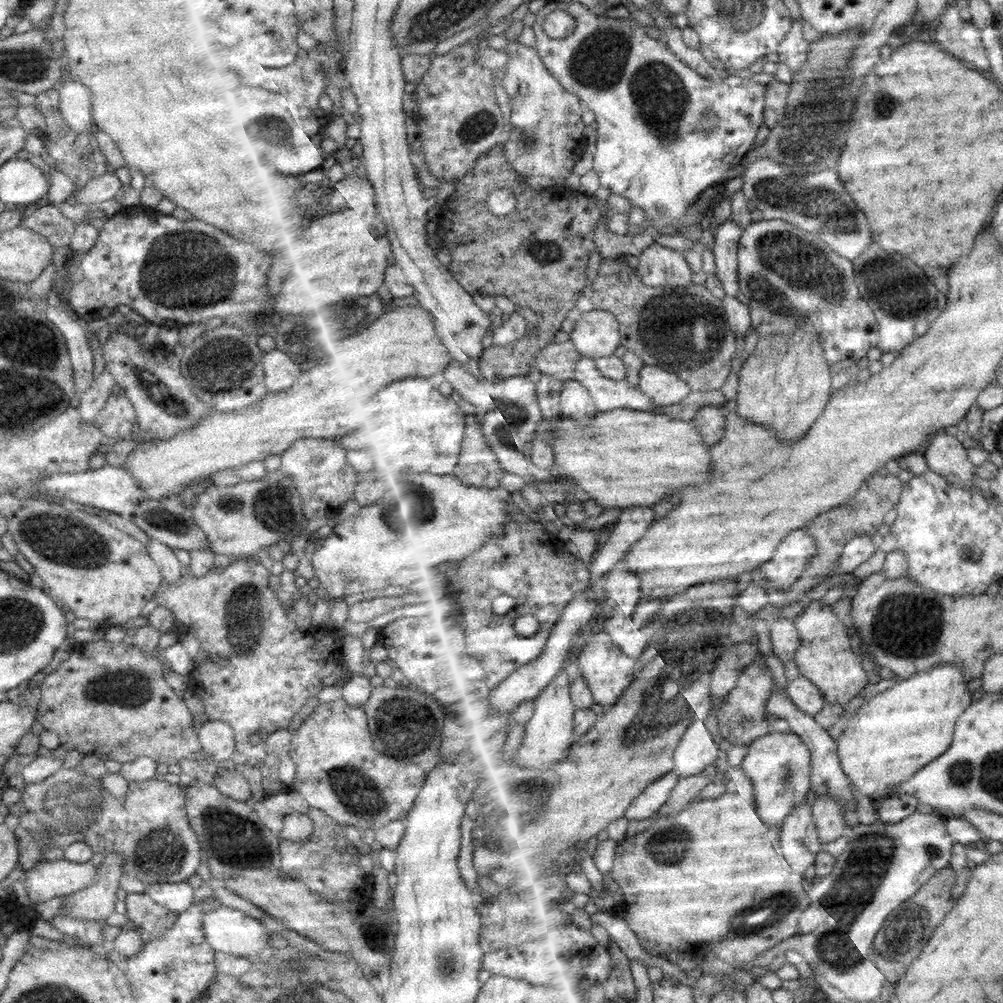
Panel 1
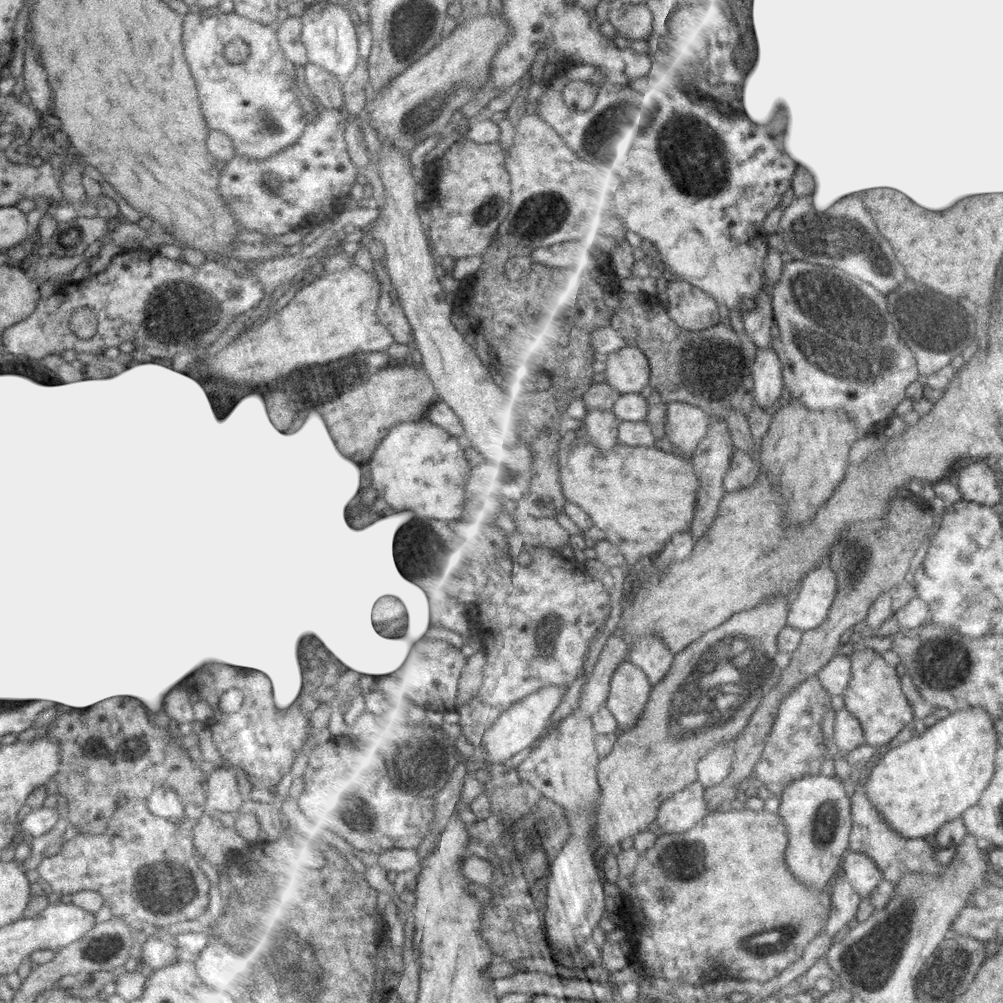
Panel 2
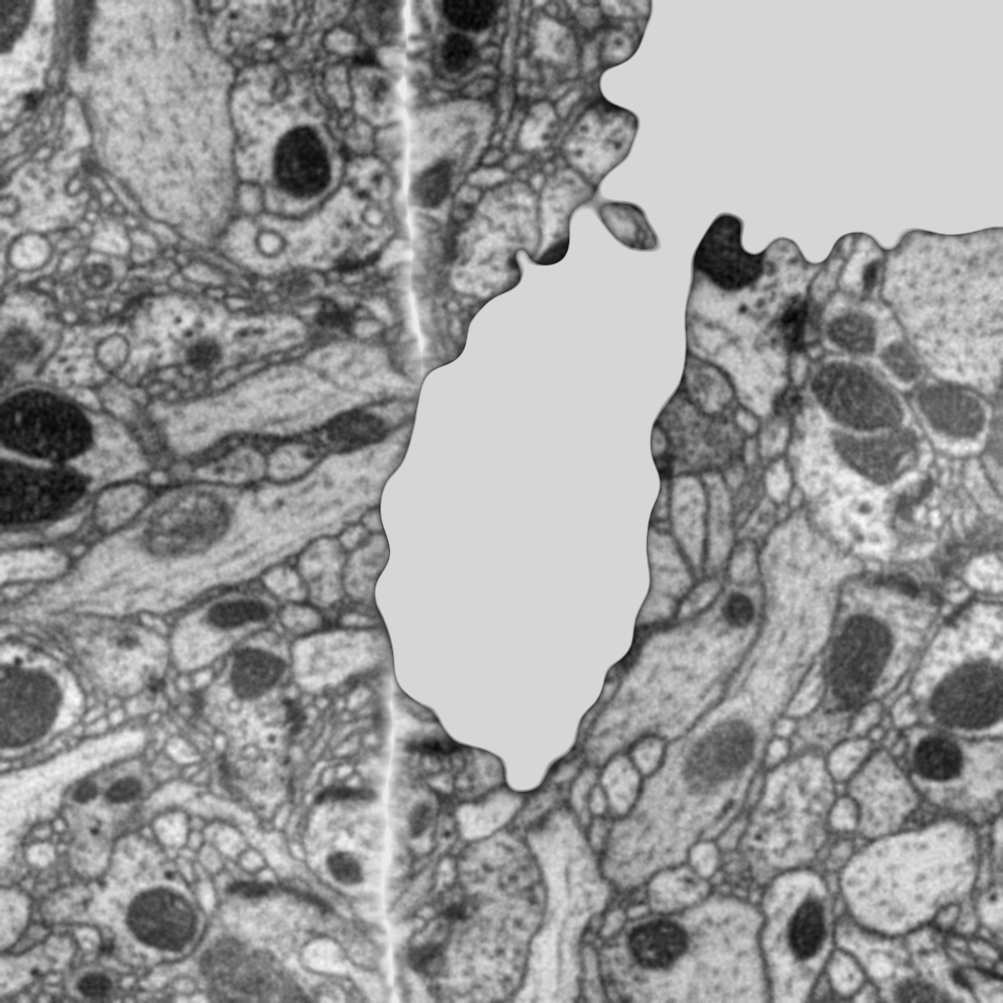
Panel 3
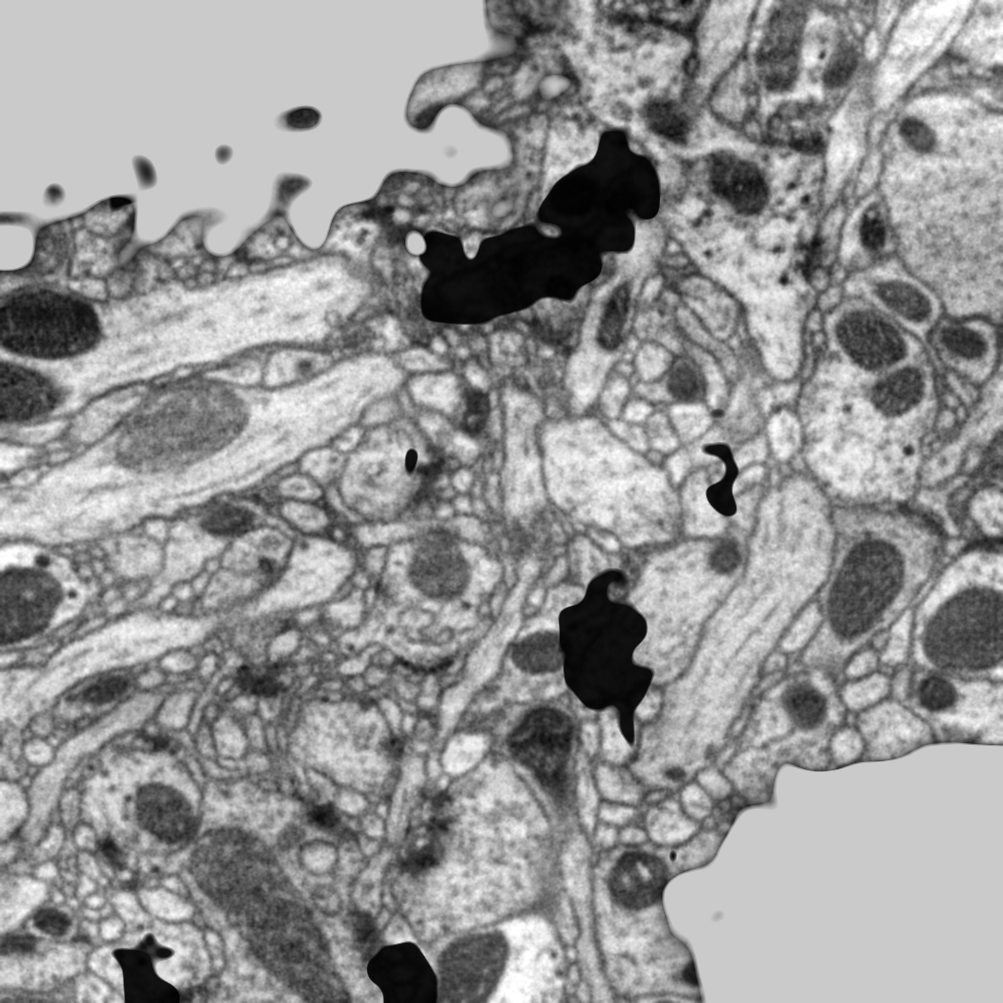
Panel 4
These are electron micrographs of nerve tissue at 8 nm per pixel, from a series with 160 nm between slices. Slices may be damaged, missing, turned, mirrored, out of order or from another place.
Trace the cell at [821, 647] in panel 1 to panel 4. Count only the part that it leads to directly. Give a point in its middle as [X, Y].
[893, 736]

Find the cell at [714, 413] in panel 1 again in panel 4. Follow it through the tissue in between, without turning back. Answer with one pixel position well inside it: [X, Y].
[742, 512]

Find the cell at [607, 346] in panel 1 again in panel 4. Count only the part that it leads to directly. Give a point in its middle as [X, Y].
[651, 362]

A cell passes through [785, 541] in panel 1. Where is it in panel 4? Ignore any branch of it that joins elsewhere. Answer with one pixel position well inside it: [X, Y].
[801, 631]

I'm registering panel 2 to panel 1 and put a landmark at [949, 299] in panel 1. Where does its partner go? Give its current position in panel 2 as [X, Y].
[978, 331]

